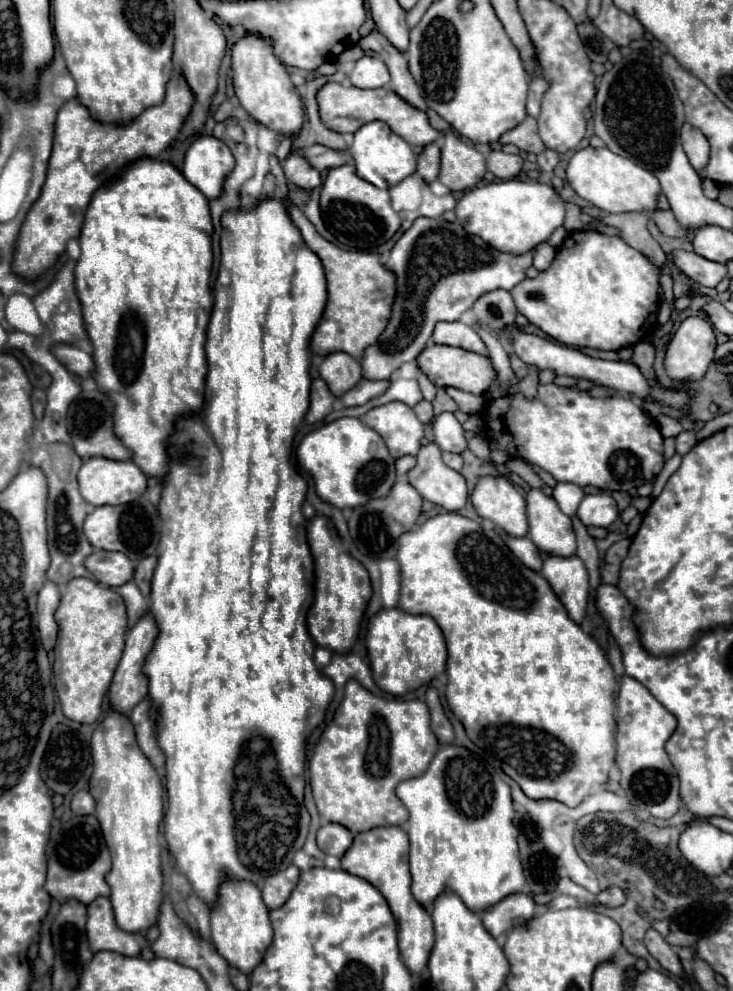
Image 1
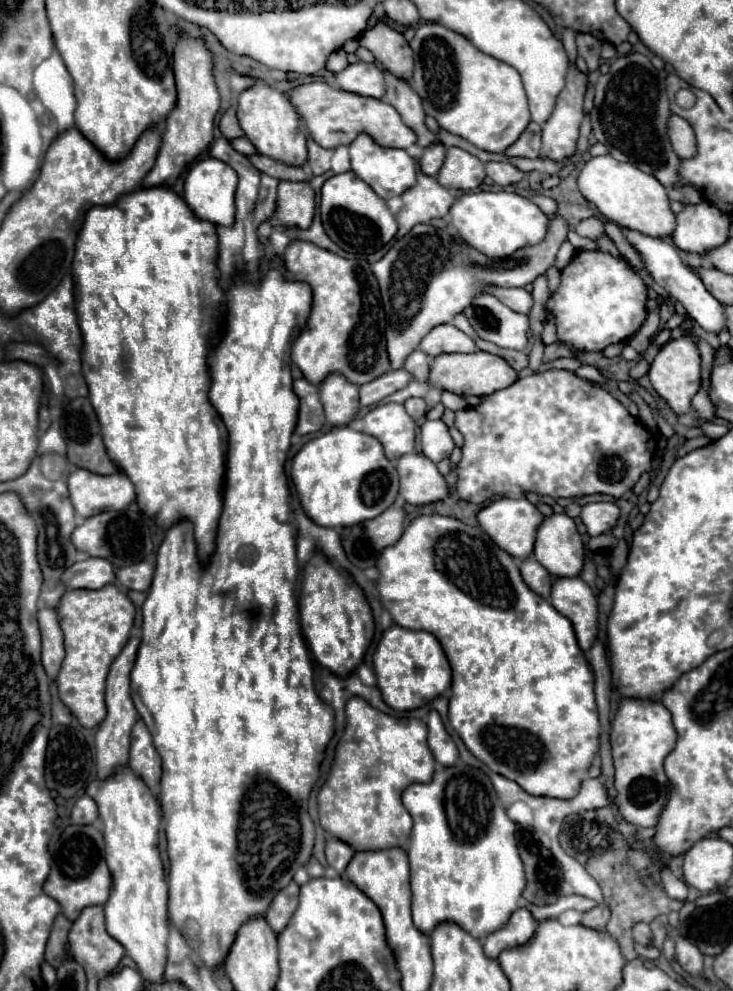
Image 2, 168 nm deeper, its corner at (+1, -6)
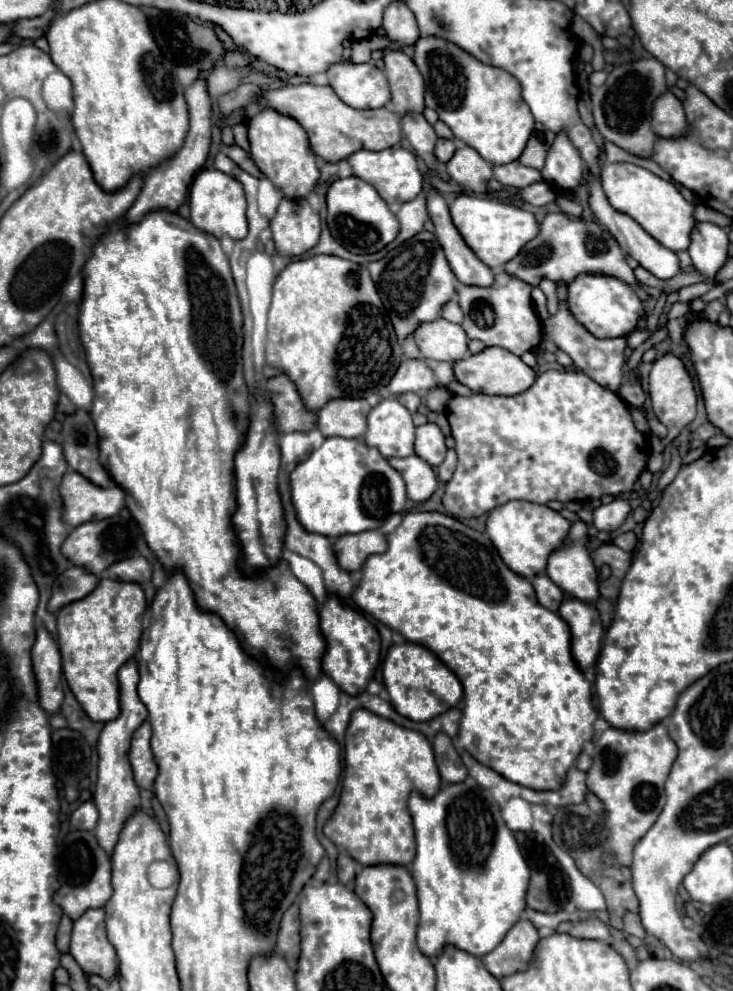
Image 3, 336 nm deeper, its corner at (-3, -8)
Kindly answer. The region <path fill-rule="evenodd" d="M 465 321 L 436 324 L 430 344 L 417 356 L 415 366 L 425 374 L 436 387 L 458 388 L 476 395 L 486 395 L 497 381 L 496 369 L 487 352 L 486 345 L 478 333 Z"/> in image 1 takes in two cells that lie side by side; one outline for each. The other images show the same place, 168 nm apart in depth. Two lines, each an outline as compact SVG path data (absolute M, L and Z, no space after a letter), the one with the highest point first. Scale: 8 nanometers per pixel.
M464 320L455 322L441 321L441 323L436 324L430 343L455 346L487 356L486 345L484 345L478 333L475 332L470 323L464 323Z
M430 343L417 356L415 366L425 374L436 387L458 388L476 395L486 395L497 381L496 369L489 356L476 354L463 348Z

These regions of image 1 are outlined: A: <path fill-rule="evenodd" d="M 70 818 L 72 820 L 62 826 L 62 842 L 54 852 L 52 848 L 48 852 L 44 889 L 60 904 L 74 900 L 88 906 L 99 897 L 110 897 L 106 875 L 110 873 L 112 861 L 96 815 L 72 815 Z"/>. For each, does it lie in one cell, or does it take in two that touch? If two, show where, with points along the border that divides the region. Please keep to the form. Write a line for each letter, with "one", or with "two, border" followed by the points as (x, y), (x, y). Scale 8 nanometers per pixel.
A: one

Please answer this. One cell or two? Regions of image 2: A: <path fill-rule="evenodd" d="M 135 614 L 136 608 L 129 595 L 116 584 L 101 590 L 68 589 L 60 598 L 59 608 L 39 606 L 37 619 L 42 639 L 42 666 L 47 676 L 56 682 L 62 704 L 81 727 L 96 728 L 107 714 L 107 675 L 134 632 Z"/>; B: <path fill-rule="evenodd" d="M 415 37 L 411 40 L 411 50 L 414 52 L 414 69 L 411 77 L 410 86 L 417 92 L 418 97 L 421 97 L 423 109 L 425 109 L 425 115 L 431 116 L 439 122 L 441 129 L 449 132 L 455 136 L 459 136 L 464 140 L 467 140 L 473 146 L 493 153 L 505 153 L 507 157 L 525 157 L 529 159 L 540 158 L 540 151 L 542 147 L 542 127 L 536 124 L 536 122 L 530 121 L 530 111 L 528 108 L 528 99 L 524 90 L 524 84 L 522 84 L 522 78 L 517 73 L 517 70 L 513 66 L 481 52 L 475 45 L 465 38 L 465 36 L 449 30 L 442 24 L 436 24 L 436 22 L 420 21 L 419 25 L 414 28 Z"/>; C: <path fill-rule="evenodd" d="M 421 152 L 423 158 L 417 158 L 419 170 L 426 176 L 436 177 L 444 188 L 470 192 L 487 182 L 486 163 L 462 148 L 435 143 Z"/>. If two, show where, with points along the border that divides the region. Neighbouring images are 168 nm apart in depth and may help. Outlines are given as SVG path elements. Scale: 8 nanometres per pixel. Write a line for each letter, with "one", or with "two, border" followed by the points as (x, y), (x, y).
A: two, border (56, 609), (58, 626), (63, 637), (64, 658), (60, 663), (59, 672), (55, 680)
B: two, border (529, 120), (522, 132), (505, 152)
C: two, border (446, 147), (444, 160), (436, 176)

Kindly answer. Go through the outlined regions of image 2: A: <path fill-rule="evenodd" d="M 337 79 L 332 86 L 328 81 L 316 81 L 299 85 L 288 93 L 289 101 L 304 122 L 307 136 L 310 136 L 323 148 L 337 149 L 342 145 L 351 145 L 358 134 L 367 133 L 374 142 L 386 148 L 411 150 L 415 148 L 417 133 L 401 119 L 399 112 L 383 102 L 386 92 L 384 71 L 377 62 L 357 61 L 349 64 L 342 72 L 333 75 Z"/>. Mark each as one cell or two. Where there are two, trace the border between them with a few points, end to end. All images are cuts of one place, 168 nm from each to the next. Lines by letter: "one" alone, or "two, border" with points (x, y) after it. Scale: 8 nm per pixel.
A: two, border (334, 85), (360, 95), (381, 99)

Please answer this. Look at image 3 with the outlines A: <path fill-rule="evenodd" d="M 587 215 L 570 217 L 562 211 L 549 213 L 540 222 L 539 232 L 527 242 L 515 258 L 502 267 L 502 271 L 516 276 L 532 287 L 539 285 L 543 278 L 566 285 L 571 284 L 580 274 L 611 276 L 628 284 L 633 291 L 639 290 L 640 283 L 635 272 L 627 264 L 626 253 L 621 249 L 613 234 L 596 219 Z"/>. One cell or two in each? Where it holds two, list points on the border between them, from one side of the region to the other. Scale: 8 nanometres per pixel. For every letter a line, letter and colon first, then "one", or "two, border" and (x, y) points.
A: one

